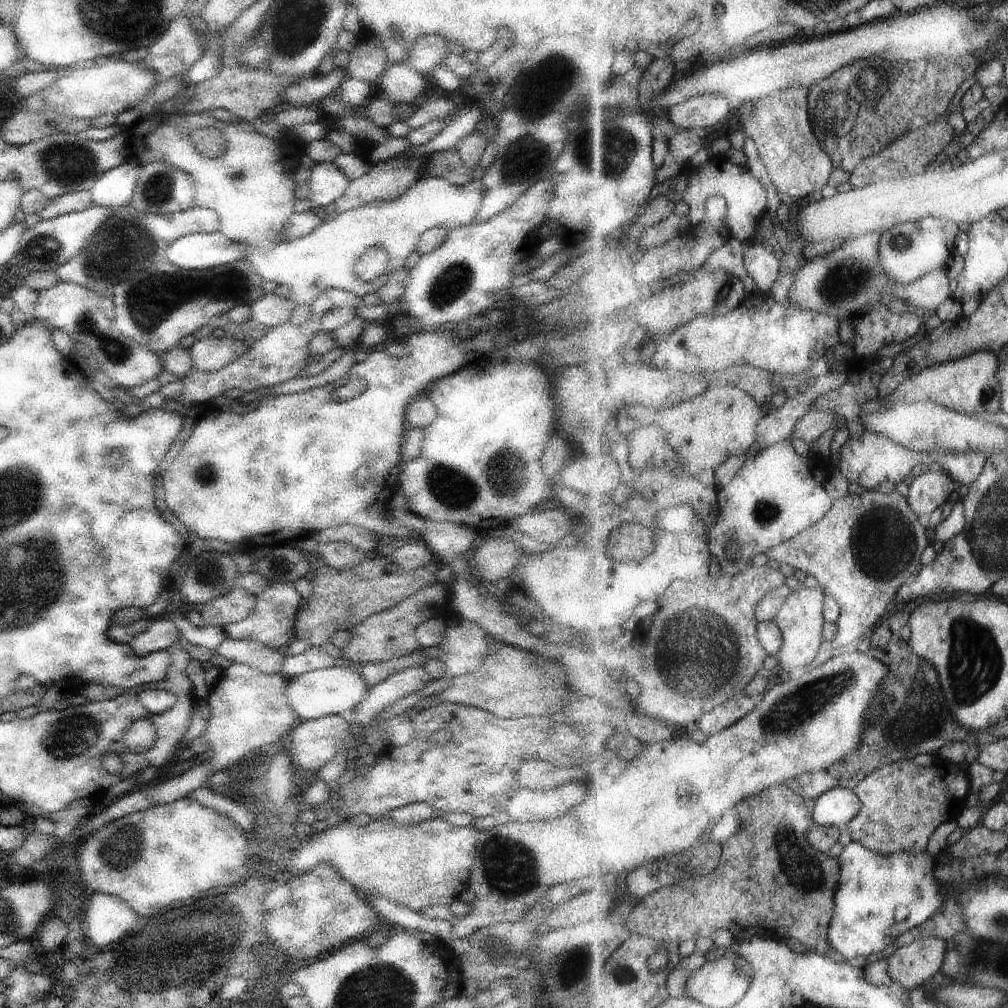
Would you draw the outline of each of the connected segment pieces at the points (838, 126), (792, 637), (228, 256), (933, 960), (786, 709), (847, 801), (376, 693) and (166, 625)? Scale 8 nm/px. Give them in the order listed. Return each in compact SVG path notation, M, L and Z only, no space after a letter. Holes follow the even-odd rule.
M966 54L960 58L938 56L932 60L914 62L890 62L880 58L854 62L853 65L832 74L828 80L815 84L814 88L810 87L810 118L816 136L820 139L823 149L832 155L836 167L854 172L866 158L886 150L892 142L910 134L911 130L918 130L945 119L946 114L950 114L950 106L958 102L958 94L962 94L962 86L966 86L966 80L975 78L983 63L978 54ZM886 81L888 88L882 90L882 83Z
M822 584L814 588L802 585L802 588L792 591L792 596L788 598L788 602L782 606L775 618L778 626L784 631L784 646L779 655L778 669L794 672L814 662L825 641L824 630L828 621L825 617L825 606L829 597L830 594Z
M222 232L215 233L194 233L179 238L168 248L167 260L183 269L213 269L217 266L224 266L236 262L244 256L246 246L244 242L232 240L224 236Z
M926 937L899 947L889 956L890 976L908 990L917 992L941 972L948 954L946 948L948 941L936 937Z
M844 650L838 656L828 660L826 664L822 664L818 668L812 669L804 673L798 679L787 682L782 682L775 687L769 688L764 700L754 709L749 712L742 720L736 722L732 726L722 730L714 736L710 736L704 744L696 742L690 733L680 733L672 740L663 740L658 742L646 742L646 750L644 754L640 754L634 760L627 760L628 772L624 772L618 777L612 786L604 789L604 792L592 792L592 798L586 798L582 804L578 804L576 808L572 808L566 816L554 820L554 822L508 822L508 824L500 824L494 826L490 830L482 830L478 833L478 842L476 845L476 854L474 857L473 865L471 866L471 874L468 880L468 888L472 889L475 893L475 899L470 905L470 912L457 921L452 927L452 934L450 935L450 947L458 940L471 938L471 936L481 928L488 928L496 923L513 923L518 922L526 917L526 914L536 905L536 901L547 896L548 891L557 884L563 882L570 882L576 879L586 877L612 877L617 875L623 877L632 873L641 866L655 863L659 860L664 860L669 856L684 852L692 848L700 838L705 836L710 822L721 821L726 815L732 815L737 810L742 802L746 802L748 798L754 798L756 794L762 794L764 790L784 784L792 778L798 778L800 774L807 772L820 772L820 770L828 770L834 764L838 764L844 756L848 756L850 752L854 752L858 748L858 742L862 738L862 730L864 730L864 720L866 720L866 708L870 708L870 704L874 702L876 694L882 690L882 686L886 684L886 680L890 678L892 668L888 666L881 659L876 658L870 653L865 653L860 650Z
M836 787L816 800L813 816L824 826L840 826L846 829L860 814L862 799L855 789Z
M410 666L402 672L395 672L370 689L366 698L362 698L362 702L356 706L356 710L349 716L349 719L359 727L368 726L386 708L390 708L408 694L422 690L430 681L430 676L423 666Z
M158 618L146 630L142 630L138 636L135 636L129 645L136 655L144 658L153 652L167 649L170 645L181 640L180 630L176 628L176 624L172 620Z

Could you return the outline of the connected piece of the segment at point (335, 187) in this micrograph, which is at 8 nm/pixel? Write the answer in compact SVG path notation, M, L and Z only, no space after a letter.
M317 162L310 176L309 198L318 206L336 202L346 192L350 181L333 162Z

